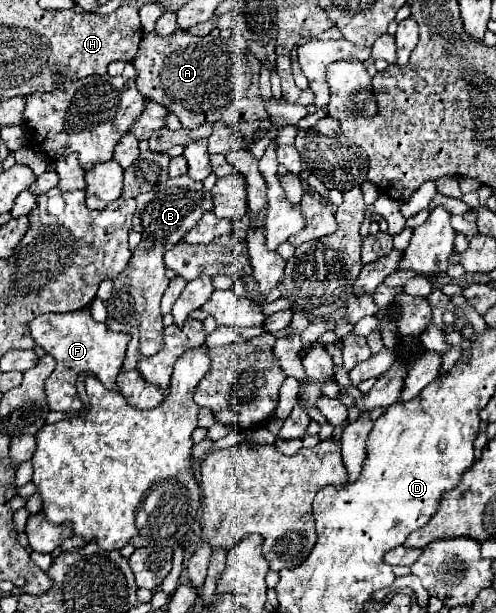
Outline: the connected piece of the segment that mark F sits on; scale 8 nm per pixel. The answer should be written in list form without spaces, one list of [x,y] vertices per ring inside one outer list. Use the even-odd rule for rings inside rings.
[[[77,309],[73,313],[47,313],[29,323],[31,337],[35,345],[43,347],[47,355],[51,355],[57,365],[49,379],[45,381],[45,395],[47,405],[51,411],[79,411],[83,409],[83,403],[77,397],[75,379],[79,373],[93,373],[107,389],[117,389],[115,377],[119,373],[119,367],[125,361],[127,343],[131,341],[129,333],[117,333],[111,331],[105,323],[97,323],[89,309]]]

